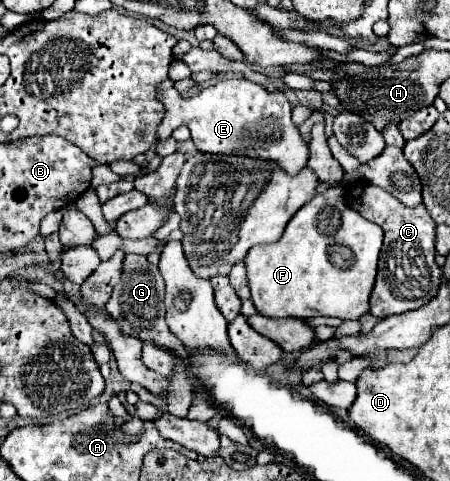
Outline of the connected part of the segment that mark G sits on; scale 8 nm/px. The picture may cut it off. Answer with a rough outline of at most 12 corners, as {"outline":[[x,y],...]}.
{"outline":[[125,255],[107,313],[123,335],[185,359],[167,329],[165,285],[145,255]]}

